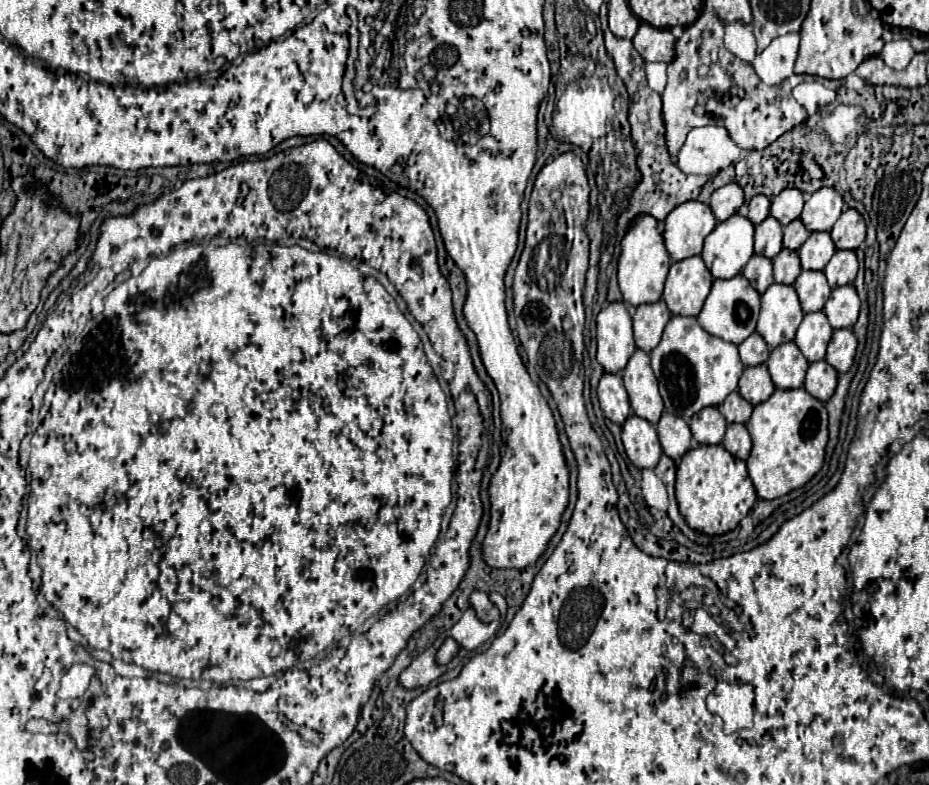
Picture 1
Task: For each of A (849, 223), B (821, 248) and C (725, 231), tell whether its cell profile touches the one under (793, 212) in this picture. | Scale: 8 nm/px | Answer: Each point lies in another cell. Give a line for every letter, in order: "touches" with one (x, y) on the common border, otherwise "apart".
A: apart
B: apart
C: apart

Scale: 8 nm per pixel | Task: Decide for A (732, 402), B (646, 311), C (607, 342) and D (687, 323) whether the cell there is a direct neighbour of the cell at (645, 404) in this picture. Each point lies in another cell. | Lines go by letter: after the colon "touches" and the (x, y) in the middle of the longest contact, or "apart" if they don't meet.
A: apart
B: touches (642, 349)
C: touches (628, 359)
D: touches (657, 381)

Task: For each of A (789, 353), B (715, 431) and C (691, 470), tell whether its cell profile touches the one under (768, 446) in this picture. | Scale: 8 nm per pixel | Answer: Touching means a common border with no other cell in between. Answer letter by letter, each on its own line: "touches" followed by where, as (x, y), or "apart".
A: touches (789, 388)
B: apart
C: touches (751, 480)

